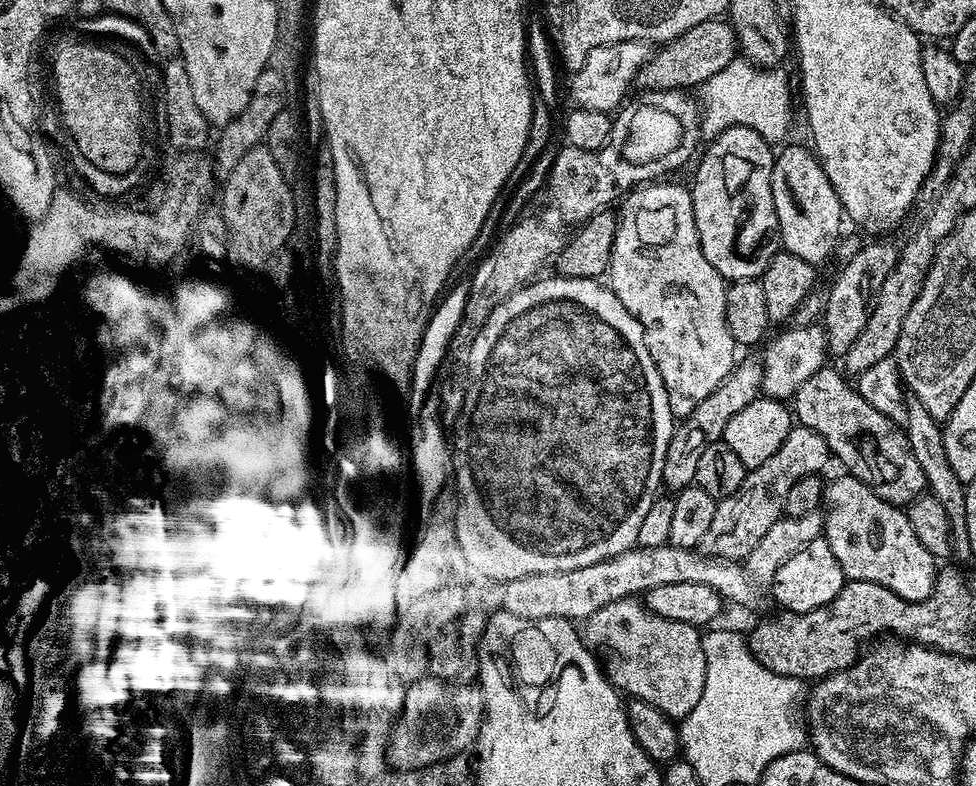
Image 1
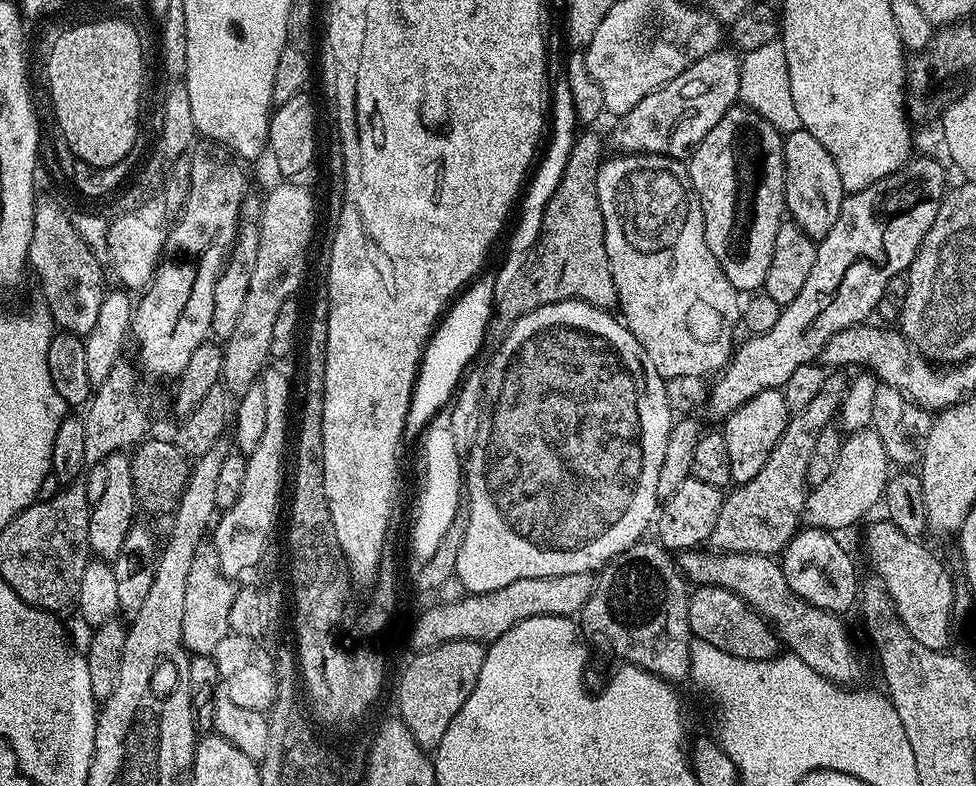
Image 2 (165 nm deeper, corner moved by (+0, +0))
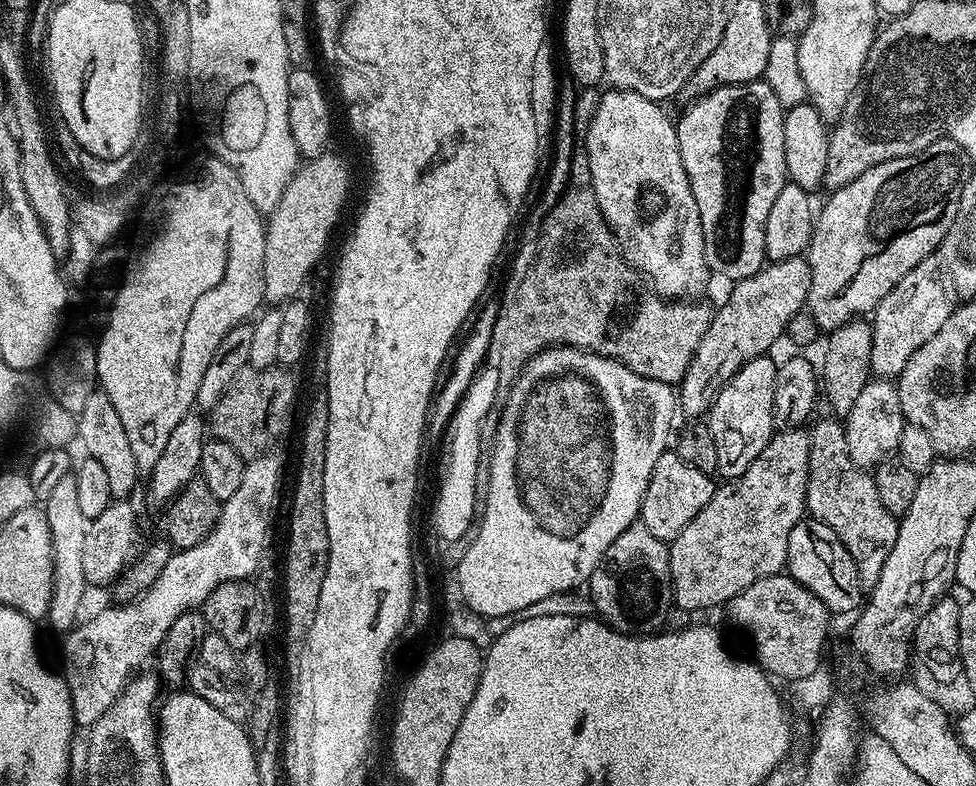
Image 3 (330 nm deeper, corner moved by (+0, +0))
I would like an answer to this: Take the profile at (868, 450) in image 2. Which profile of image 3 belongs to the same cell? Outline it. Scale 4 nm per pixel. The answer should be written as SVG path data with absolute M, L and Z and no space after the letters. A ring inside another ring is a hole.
M888 378L869 379L862 394L858 394L854 406L850 406L843 425L848 453L858 467L872 470L876 465L883 464L899 449L902 430L906 427L895 383Z

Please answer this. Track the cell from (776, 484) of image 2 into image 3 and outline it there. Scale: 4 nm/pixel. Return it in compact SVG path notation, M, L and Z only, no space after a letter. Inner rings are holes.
M803 427L786 428L777 431L770 438L770 442L766 446L766 450L762 450L762 454L758 454L758 458L754 458L754 462L750 462L750 466L746 466L746 470L738 478L733 480L724 480L716 489L716 493L710 498L710 502L706 502L706 506L702 506L702 510L698 510L698 515L694 517L686 527L682 530L682 534L678 534L678 538L674 538L668 544L668 553L670 554L670 578L672 579L672 598L674 604L688 610L693 614L699 614L703 608L716 608L727 605L729 600L733 600L739 592L746 590L746 586L750 586L754 582L758 582L758 578L766 578L767 576L779 576L785 571L788 562L788 543L790 542L790 530L794 530L794 526L798 526L800 520L806 516L806 482L810 474L810 438L808 432Z

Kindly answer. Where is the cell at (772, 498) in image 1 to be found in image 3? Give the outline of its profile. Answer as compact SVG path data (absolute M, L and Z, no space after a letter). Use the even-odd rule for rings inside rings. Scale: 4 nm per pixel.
M927 263L914 266L914 270L910 270L910 274L906 274L906 278L902 278L902 282L898 282L898 286L894 286L894 290L890 290L876 311L871 313L870 366L873 377L899 377L906 362L910 362L914 350L926 346L926 342L930 342L930 338L942 330L946 318L950 318L954 301L948 297L949 289L944 289L936 281L935 274L928 267Z

